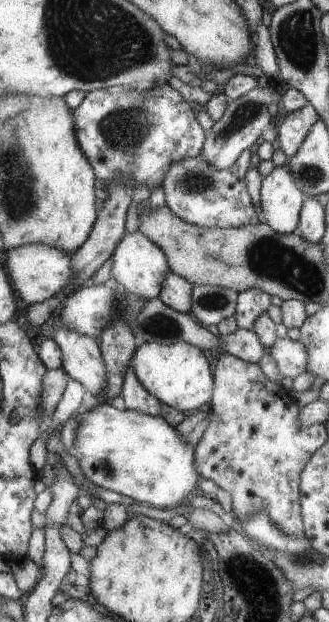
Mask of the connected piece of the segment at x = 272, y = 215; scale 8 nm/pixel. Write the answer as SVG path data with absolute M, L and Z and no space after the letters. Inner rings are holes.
M289 165L275 167L274 170L261 182L260 206L262 213L262 222L272 226L277 234L293 234L298 227L299 217L305 194L299 190L297 183L291 176Z

